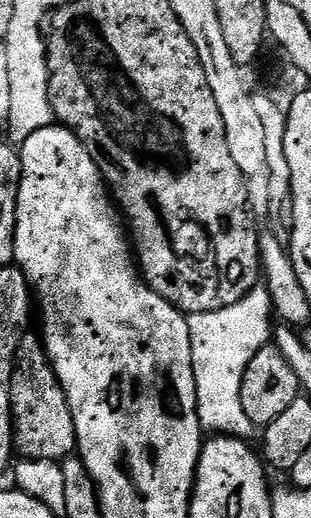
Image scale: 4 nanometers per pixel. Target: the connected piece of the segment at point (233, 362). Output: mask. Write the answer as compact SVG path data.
M264 286L253 288L249 296L234 302L234 306L213 312L193 312L188 316L198 402L196 413L201 429L208 431L209 428L209 433L221 436L251 437L254 425L250 418L246 418L246 410L242 408L242 378L254 354L269 343L274 328L272 320L272 296Z

